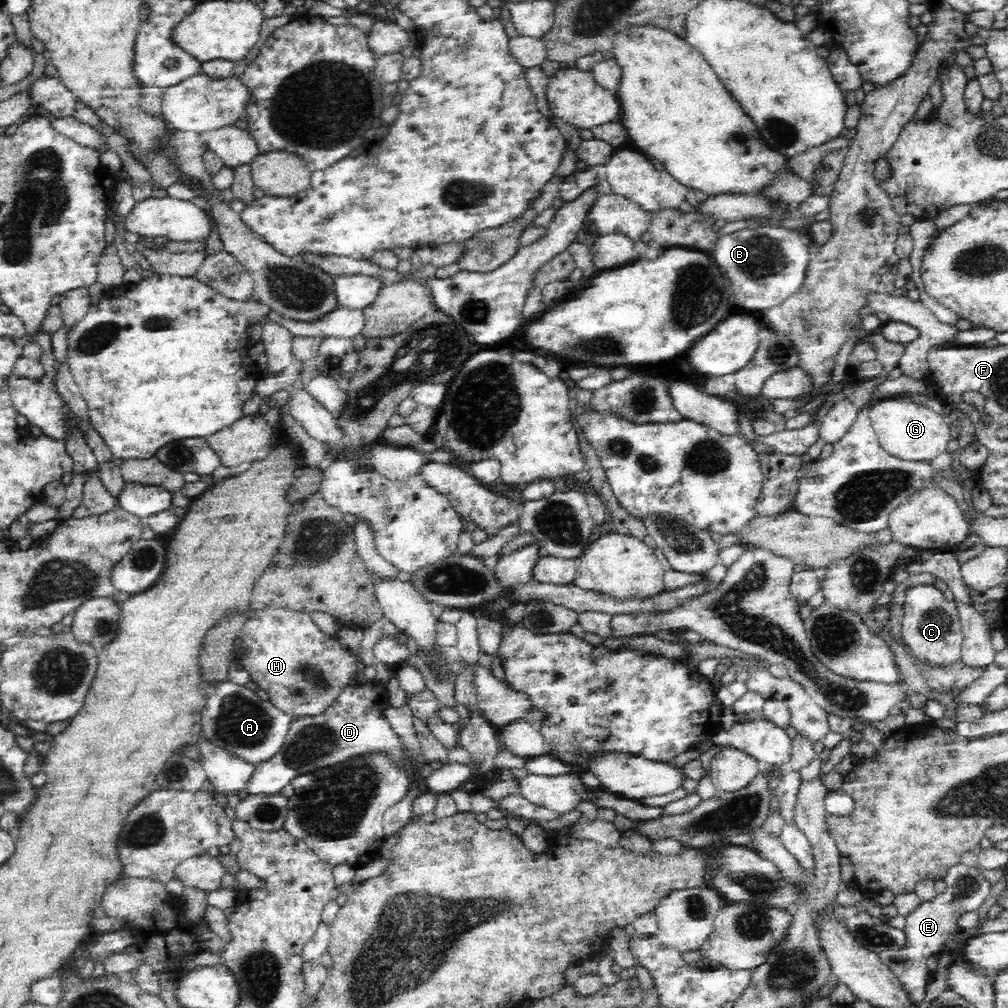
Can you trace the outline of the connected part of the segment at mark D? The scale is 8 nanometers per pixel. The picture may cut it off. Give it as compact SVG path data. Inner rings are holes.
M374 681L366 685L354 683L339 694L339 697L322 714L294 718L284 746L270 759L255 765L252 776L246 782L250 795L280 793L296 775L308 770L332 766L368 752L386 750L396 761L404 752L401 738L394 734L390 723L384 719L383 710L389 698L386 688Z

